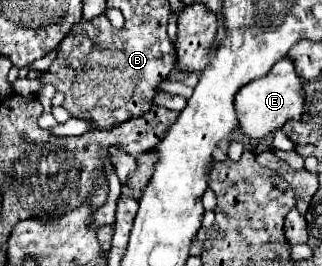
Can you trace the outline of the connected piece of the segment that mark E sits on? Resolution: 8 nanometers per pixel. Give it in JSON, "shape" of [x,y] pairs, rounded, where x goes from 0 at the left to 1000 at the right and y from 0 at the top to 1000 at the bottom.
{"shape":[[[882,211],[876,226],[863,226],[826,286],[795,293],[776,316],[752,323],[727,376],[752,496],[770,519],[801,526],[801,519],[820,519],[839,496],[876,481],[894,444],[932,444],[938,391],[944,391],[938,323],[944,323],[944,301],[919,278],[919,248],[901,211]]]}

